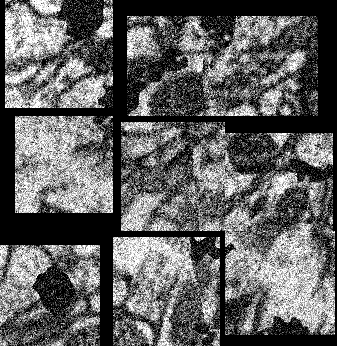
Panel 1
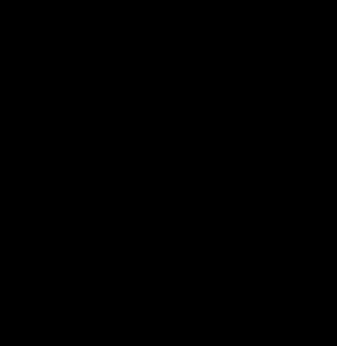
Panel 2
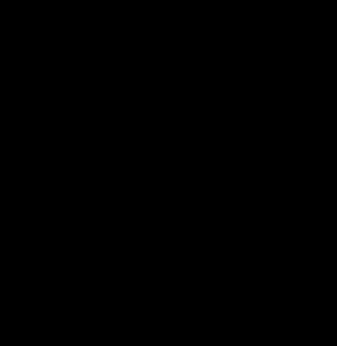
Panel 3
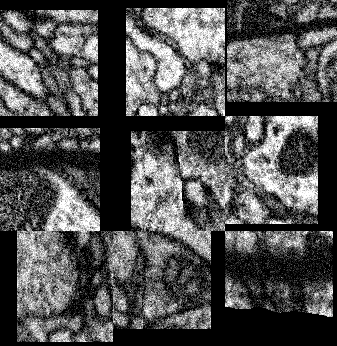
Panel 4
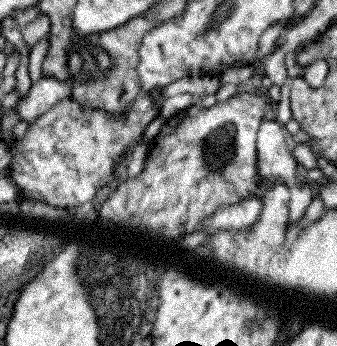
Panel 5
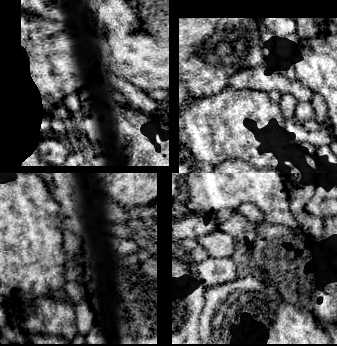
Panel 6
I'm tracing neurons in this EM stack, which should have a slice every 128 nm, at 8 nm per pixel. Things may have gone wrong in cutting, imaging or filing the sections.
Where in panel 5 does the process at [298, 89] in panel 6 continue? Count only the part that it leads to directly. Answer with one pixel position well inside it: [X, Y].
[44, 95]

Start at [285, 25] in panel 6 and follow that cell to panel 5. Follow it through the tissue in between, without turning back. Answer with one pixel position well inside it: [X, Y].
[34, 31]

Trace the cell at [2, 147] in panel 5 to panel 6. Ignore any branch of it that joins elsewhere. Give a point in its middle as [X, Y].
[310, 132]

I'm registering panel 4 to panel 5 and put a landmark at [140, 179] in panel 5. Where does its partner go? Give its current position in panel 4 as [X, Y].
[196, 212]

